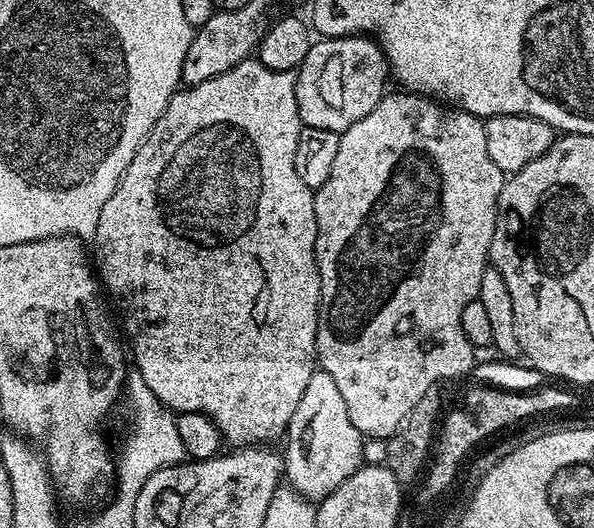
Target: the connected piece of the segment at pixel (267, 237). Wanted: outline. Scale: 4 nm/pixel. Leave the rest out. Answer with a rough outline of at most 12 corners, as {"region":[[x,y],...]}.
{"region":[[294,72],[167,101],[91,240],[147,389],[234,448],[317,362]]}

